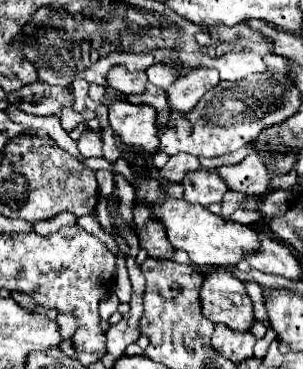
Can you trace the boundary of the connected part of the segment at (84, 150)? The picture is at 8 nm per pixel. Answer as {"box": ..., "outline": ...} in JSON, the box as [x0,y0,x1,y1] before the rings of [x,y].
{"box":[78,130,102,156],"outline":[[[86,130],[78,140],[78,150],[82,156],[102,156],[102,138],[100,134]]]}

